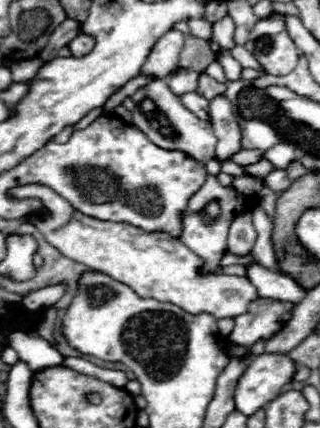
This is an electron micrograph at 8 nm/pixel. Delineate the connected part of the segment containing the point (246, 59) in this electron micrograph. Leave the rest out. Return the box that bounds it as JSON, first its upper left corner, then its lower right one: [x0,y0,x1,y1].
[231,47,265,73]

